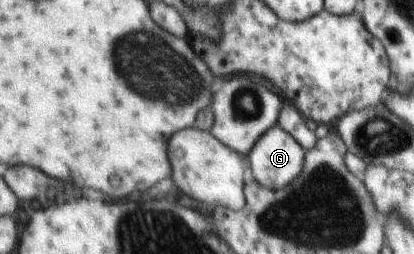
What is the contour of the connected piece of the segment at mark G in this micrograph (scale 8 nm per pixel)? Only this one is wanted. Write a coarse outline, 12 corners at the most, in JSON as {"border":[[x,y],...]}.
{"border":[[281,126],[248,153],[255,181],[285,187],[304,151]]}

